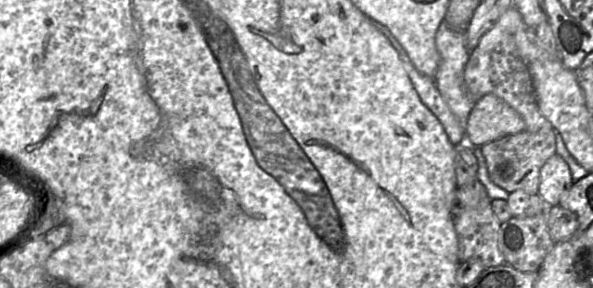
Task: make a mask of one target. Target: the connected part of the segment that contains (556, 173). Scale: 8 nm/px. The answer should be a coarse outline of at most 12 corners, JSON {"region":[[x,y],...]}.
{"region":[[560,155],[540,170],[538,195],[559,206],[574,181]]}

